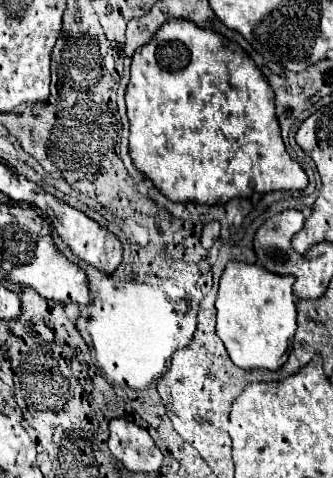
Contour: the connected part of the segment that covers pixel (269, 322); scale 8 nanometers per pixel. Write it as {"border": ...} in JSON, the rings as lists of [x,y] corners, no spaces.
{"border":[[[231,260],[227,262],[221,280],[219,280],[219,292],[215,300],[217,308],[217,336],[223,340],[229,358],[245,370],[253,368],[265,368],[265,370],[277,370],[285,364],[289,356],[289,344],[297,330],[297,312],[295,312],[295,296],[291,292],[293,276],[275,276],[273,272],[267,272],[265,268],[259,268],[257,264],[245,264]]]}

